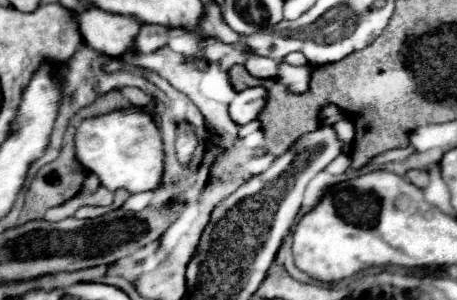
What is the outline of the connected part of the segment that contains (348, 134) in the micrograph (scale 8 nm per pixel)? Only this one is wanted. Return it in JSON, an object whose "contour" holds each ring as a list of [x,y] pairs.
{"contour":[[[342,119],[342,121],[334,123],[332,127],[334,127],[338,139],[342,141],[342,153],[348,153],[350,145],[354,141],[354,125],[352,125],[352,121],[350,119]]]}

